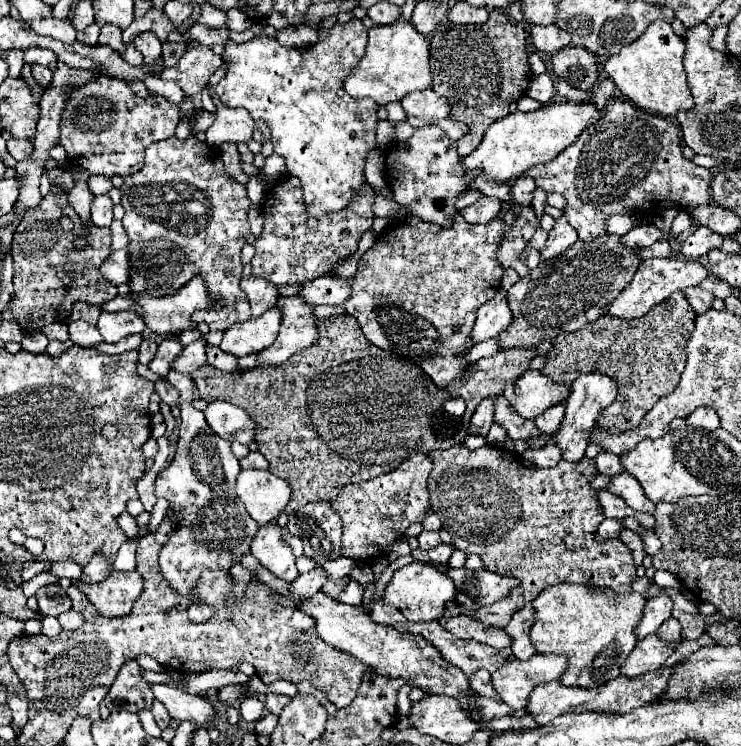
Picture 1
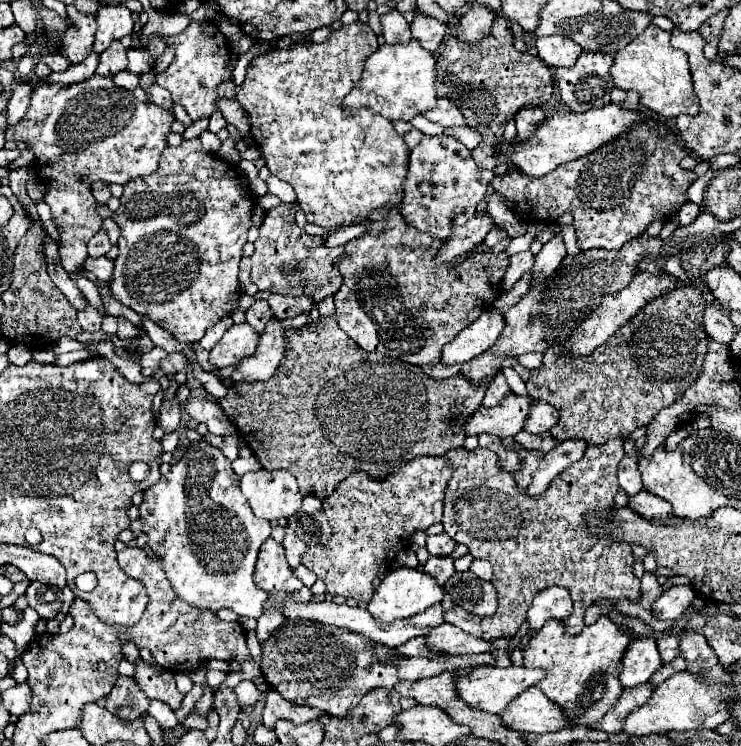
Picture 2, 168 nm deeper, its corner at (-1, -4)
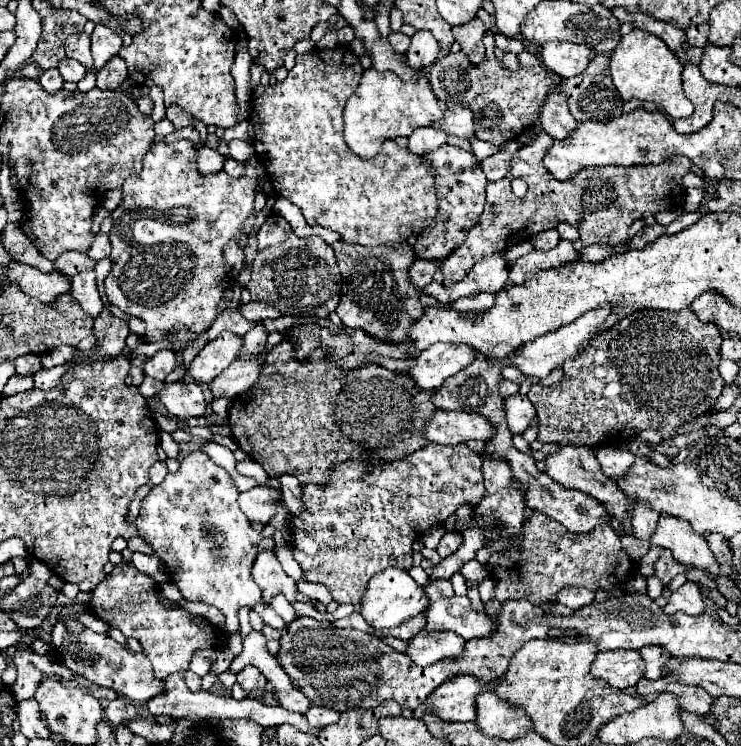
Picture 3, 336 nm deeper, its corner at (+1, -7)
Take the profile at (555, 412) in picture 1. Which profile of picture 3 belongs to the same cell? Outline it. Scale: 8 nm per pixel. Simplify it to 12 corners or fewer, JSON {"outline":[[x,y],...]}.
{"outline":[[526,395],[504,401],[510,433],[524,433],[536,421]]}

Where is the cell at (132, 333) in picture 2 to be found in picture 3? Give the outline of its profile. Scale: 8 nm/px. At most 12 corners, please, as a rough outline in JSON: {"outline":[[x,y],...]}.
{"outline":[[104,309],[94,319],[100,357],[124,349],[128,325]]}

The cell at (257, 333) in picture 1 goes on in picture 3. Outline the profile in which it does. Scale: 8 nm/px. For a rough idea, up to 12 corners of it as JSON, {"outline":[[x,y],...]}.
{"outline":[[220,333],[194,357],[190,375],[210,383],[234,359],[242,337]]}

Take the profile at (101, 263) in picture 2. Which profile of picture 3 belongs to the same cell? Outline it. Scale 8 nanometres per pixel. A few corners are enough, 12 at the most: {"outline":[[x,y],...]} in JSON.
{"outline":[[68,251],[54,263],[64,275],[92,271],[96,261]]}

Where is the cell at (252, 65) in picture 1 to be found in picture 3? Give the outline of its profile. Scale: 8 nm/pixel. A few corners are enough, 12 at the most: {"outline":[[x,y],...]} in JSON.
{"outline":[[348,45],[296,55],[252,93],[274,191],[346,243],[394,245],[436,215],[428,163],[342,139]]}

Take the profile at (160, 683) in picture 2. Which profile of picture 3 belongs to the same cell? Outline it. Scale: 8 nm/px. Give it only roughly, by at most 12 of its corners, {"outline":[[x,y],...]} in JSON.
{"outline":[[90,629],[60,661],[96,685],[146,703],[164,693],[150,659]]}

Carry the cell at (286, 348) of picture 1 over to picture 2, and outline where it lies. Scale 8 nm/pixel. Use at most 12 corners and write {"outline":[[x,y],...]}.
{"outline":[[272,318],[256,352],[240,360],[232,382],[268,380],[284,358],[280,320]]}

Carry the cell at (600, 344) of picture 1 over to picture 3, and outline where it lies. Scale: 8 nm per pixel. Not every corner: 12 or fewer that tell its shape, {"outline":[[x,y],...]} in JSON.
{"outline":[[646,309],[530,387],[538,441],[670,437],[724,387],[718,327]]}

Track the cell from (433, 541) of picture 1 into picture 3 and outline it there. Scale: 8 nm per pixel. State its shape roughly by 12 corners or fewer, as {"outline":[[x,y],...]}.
{"outline":[[448,531],[436,553],[442,559],[458,551],[462,535]]}

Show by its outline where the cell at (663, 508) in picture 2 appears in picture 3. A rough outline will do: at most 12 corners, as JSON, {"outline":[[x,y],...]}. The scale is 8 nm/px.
{"outline":[[660,515],[650,543],[684,565],[718,575],[706,541],[678,517]]}

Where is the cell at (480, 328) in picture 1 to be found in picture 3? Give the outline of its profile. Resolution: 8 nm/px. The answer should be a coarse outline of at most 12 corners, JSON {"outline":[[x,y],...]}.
{"outline":[[434,343],[408,375],[436,389],[476,357],[470,345]]}

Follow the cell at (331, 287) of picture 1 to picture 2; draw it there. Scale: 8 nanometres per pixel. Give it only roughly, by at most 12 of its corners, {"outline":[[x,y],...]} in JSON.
{"outline":[[270,294],[272,316],[294,318],[308,314],[312,300]]}

